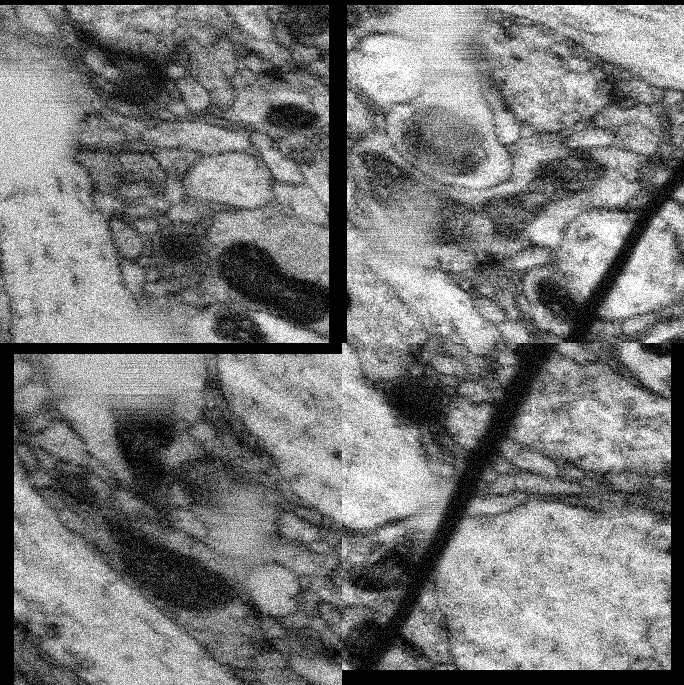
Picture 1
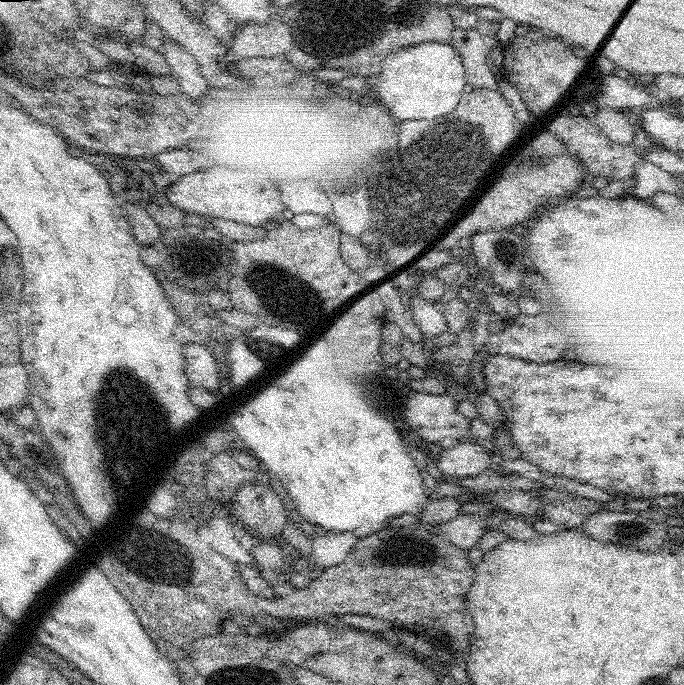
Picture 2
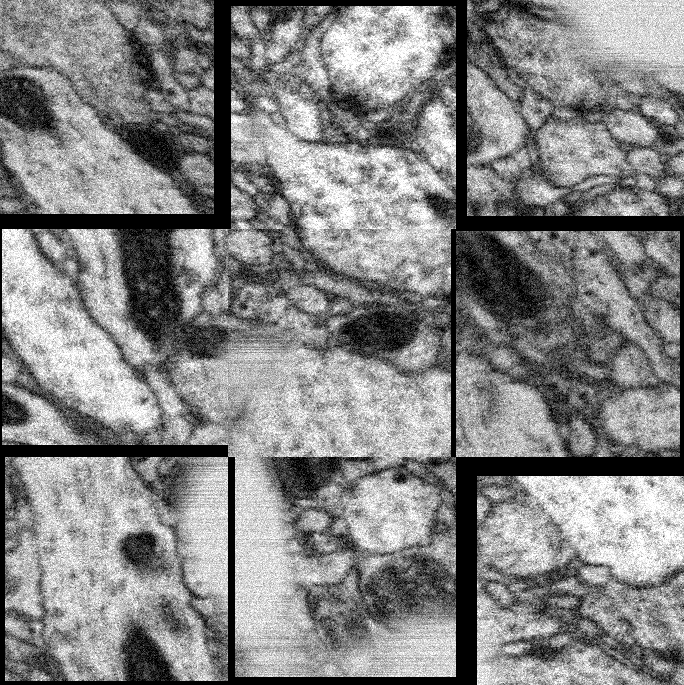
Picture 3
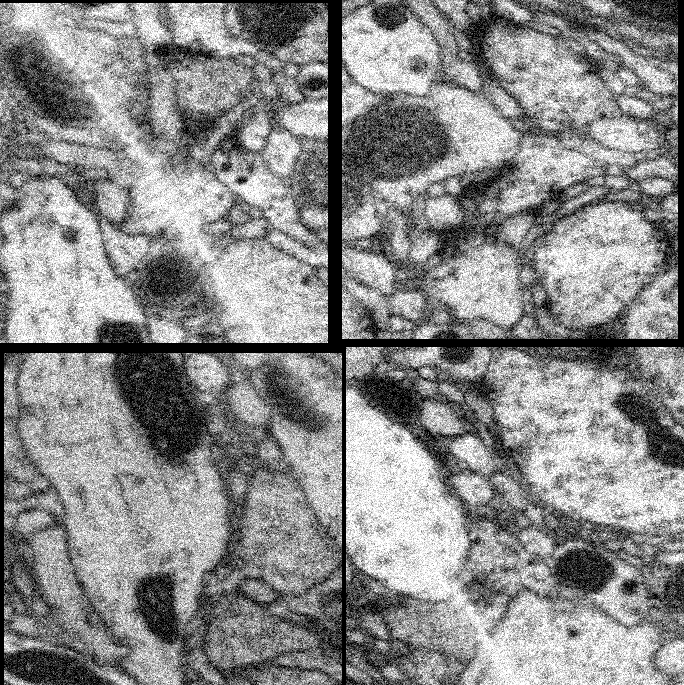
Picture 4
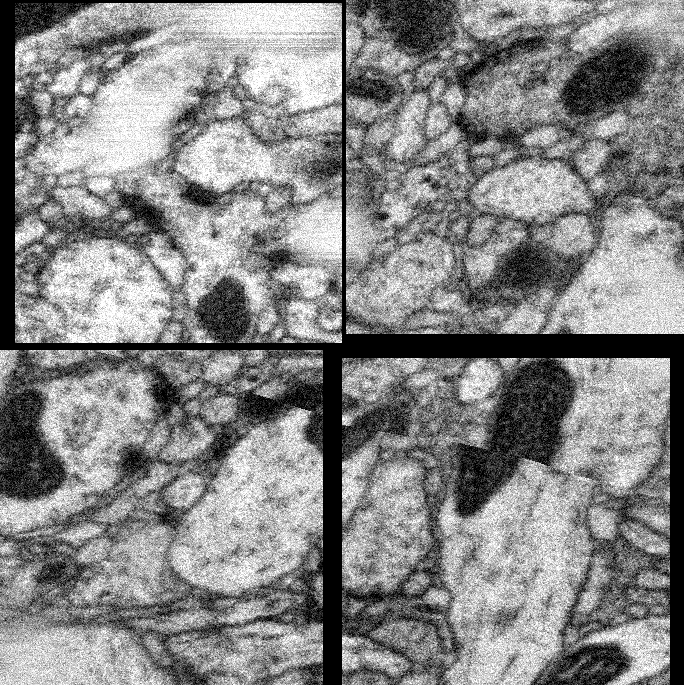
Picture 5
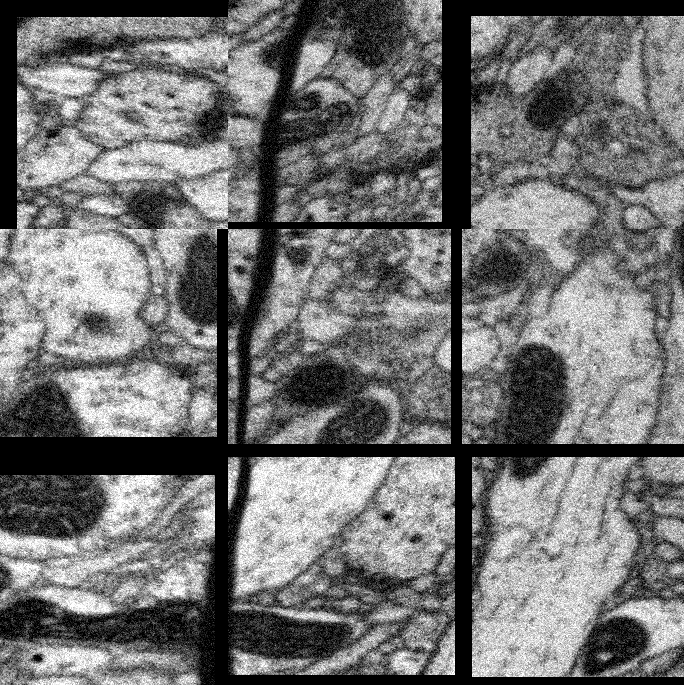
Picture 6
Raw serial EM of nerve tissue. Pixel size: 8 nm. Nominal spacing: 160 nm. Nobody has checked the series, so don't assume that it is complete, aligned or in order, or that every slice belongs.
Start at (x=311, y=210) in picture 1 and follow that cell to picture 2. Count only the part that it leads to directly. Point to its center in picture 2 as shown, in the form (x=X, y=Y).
(x=304, y=196)

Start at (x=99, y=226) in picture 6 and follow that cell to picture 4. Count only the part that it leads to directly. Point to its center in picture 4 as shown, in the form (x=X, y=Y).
(x=663, y=168)

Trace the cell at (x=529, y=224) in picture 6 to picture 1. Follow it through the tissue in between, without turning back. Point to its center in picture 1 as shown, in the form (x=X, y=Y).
(x=239, y=179)

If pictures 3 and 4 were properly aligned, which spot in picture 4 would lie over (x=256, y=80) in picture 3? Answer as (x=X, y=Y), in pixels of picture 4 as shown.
(x=477, y=287)

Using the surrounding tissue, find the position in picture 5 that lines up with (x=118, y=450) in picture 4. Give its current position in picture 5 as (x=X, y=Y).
(x=567, y=461)

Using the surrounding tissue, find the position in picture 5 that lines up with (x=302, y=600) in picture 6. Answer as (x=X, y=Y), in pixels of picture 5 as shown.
(x=285, y=615)

